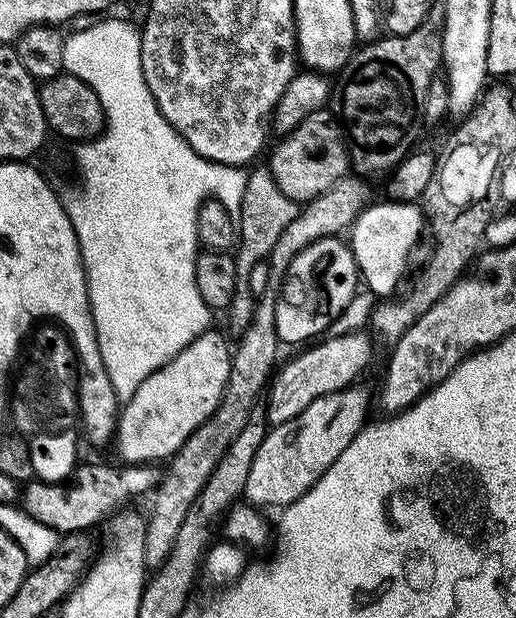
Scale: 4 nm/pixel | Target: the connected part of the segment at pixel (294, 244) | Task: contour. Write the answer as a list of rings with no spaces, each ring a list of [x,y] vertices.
[[[356,174],[338,179],[329,190],[307,201],[297,211],[294,221],[287,224],[281,237],[274,242],[274,249],[266,258],[267,285],[263,294],[257,297],[254,318],[251,319],[250,326],[239,335],[240,342],[237,348],[235,345],[230,375],[226,380],[222,398],[210,418],[198,430],[192,431],[190,438],[169,459],[161,473],[161,480],[153,491],[152,510],[147,515],[144,527],[144,563],[147,569],[160,568],[162,562],[169,556],[170,547],[173,546],[174,538],[177,537],[190,506],[209,480],[214,466],[227,455],[230,443],[238,436],[242,427],[251,421],[252,410],[259,401],[257,398],[260,392],[262,394],[265,391],[277,367],[276,356],[280,347],[277,338],[277,300],[290,262],[314,241],[331,239],[341,235],[342,230],[347,231],[351,227],[369,201],[367,184],[369,183],[365,179]]]

